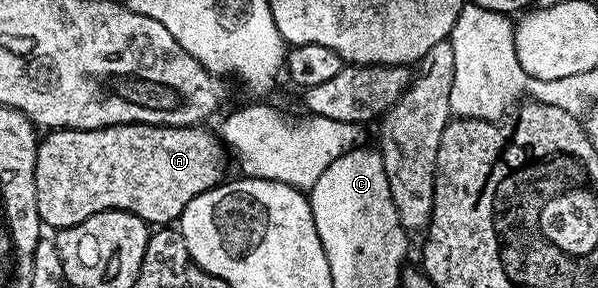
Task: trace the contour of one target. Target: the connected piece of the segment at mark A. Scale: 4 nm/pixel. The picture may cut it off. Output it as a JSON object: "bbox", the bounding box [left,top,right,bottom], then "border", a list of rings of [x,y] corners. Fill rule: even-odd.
{"bbox":[34,123,226,229],"border":[[[123,123],[122,125],[110,125],[102,129],[78,129],[70,131],[67,129],[52,129],[48,135],[39,140],[36,144],[36,164],[34,165],[34,185],[36,186],[36,204],[40,214],[41,224],[45,228],[63,229],[73,227],[86,217],[94,217],[94,213],[99,211],[129,211],[138,217],[142,217],[144,222],[149,225],[172,225],[179,220],[180,214],[198,197],[198,193],[206,193],[211,187],[216,186],[225,178],[224,175],[224,153],[226,147],[215,134],[213,136],[207,131],[207,126],[197,125],[194,127],[167,127],[157,123]]]}

